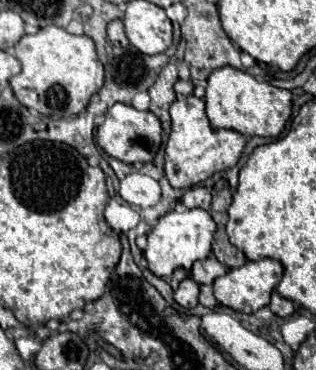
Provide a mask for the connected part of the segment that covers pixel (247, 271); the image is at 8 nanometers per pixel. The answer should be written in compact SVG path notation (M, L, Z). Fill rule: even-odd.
M262 258L256 262L246 262L244 266L228 270L224 276L214 280L214 296L222 306L228 306L244 314L254 314L256 310L270 304L270 294L276 288L276 284L280 282L282 274L284 274L284 268L278 260Z

